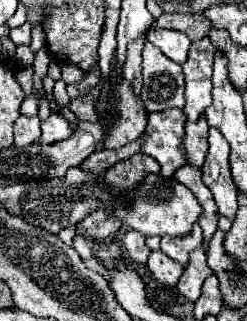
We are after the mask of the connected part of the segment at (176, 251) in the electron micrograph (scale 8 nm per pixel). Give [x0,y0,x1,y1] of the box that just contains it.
[160,223,202,265]

